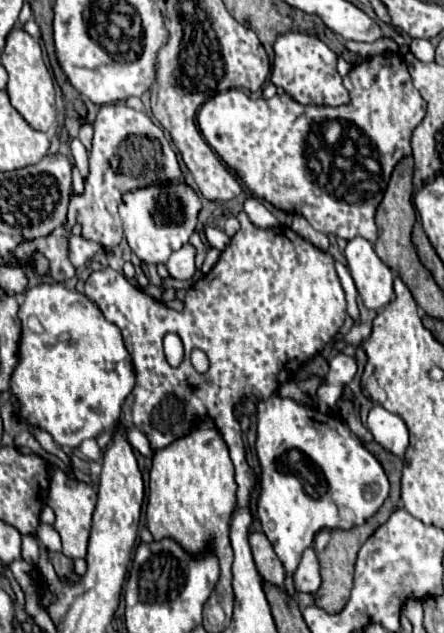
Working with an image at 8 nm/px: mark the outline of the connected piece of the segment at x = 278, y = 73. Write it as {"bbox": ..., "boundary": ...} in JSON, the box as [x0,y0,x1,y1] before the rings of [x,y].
{"bbox":[271,33,349,107],"boundary":[[[285,33],[279,35],[275,45],[275,59],[271,71],[271,83],[275,87],[283,87],[287,95],[291,95],[301,105],[327,105],[339,107],[349,105],[349,91],[343,85],[341,75],[337,73],[337,55],[317,37],[305,33]]]}

